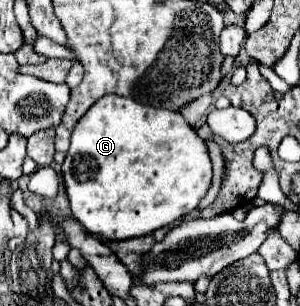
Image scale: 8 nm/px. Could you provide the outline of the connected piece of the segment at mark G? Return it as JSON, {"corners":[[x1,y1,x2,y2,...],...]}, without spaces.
{"corners":[[107,94,97,100,75,124,71,148,61,164,61,172,75,220,79,220,89,234,103,240,125,240,153,234,157,228,173,224,199,206,213,178,207,146,183,120,181,112,143,106,133,98,117,94]]}

